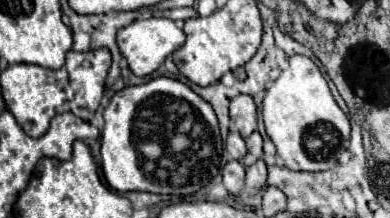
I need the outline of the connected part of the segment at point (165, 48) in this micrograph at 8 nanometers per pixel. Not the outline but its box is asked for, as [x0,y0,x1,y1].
[117,18,185,76]

